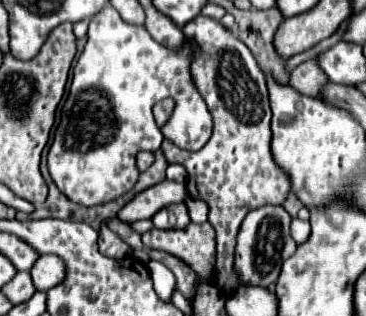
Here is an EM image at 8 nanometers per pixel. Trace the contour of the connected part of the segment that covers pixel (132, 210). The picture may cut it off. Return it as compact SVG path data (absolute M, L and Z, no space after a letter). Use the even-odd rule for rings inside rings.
M164 180L144 192L140 192L138 196L134 196L134 200L130 200L124 208L117 214L117 218L131 224L137 220L151 219L158 210L176 204L176 202L184 202L186 198L186 186L178 184L178 182L170 182Z

